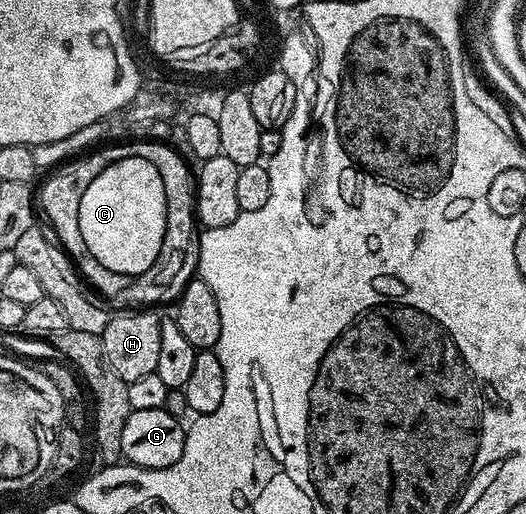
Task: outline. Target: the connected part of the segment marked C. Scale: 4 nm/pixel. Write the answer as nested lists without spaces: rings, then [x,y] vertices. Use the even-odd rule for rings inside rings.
[[[129,154],[123,156],[123,160],[115,159],[108,167],[98,170],[98,180],[90,184],[86,200],[81,200],[80,203],[82,225],[79,228],[88,250],[100,265],[133,278],[138,276],[138,268],[147,272],[160,254],[166,229],[166,195],[164,182],[160,182],[160,173],[157,172],[156,166],[152,166],[152,162]]]

